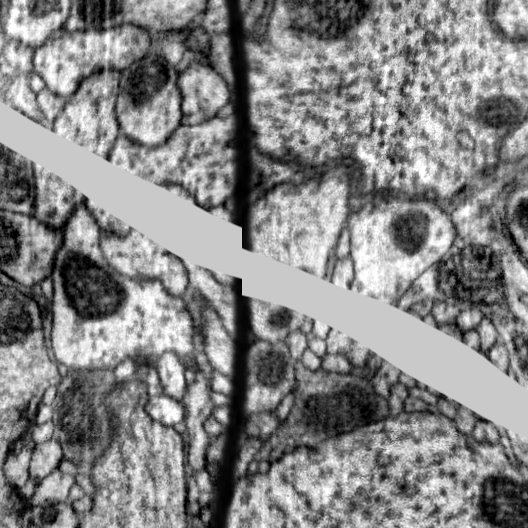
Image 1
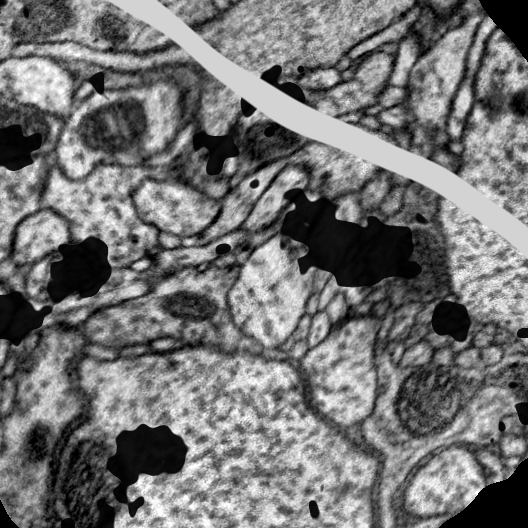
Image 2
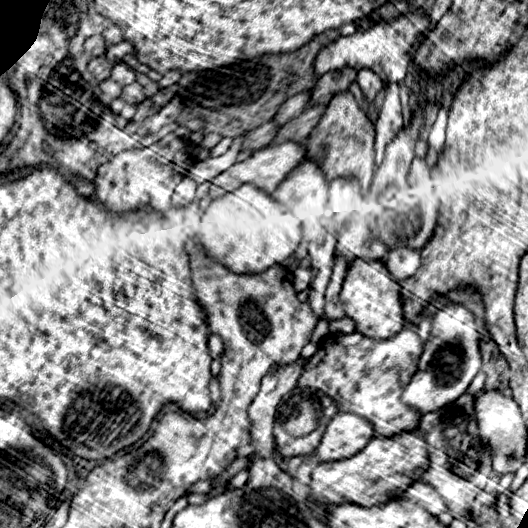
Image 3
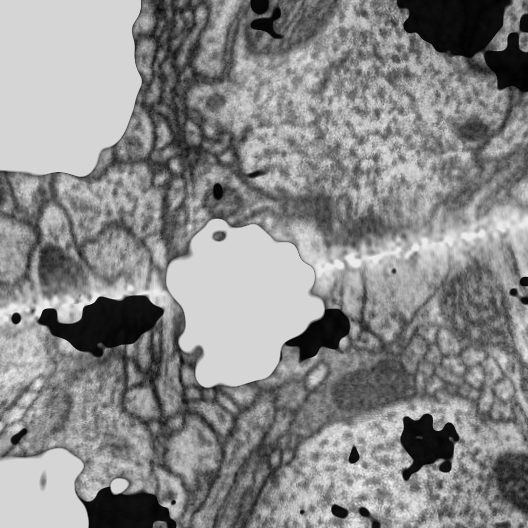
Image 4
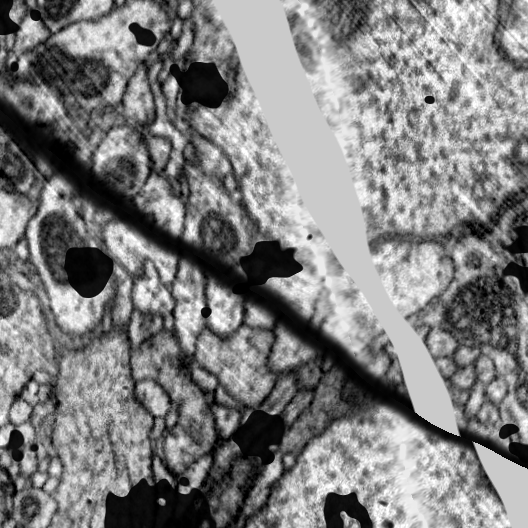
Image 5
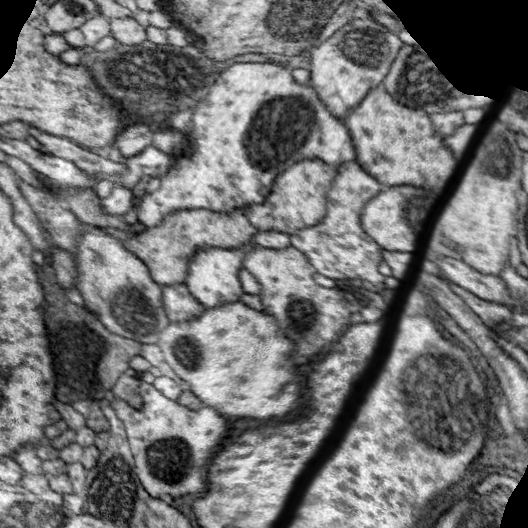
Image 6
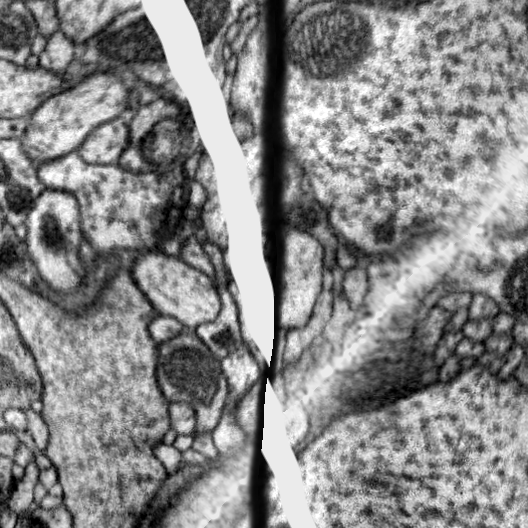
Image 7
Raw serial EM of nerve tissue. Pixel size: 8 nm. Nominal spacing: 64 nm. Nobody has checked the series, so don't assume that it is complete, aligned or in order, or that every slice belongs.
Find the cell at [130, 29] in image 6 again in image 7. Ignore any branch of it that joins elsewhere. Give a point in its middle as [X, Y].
[4, 444]

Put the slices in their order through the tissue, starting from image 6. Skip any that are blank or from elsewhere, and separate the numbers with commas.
6, 1, 4, 5, 2, 3, 7

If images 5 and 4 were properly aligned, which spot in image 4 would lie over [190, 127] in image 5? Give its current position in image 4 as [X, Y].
[193, 105]

